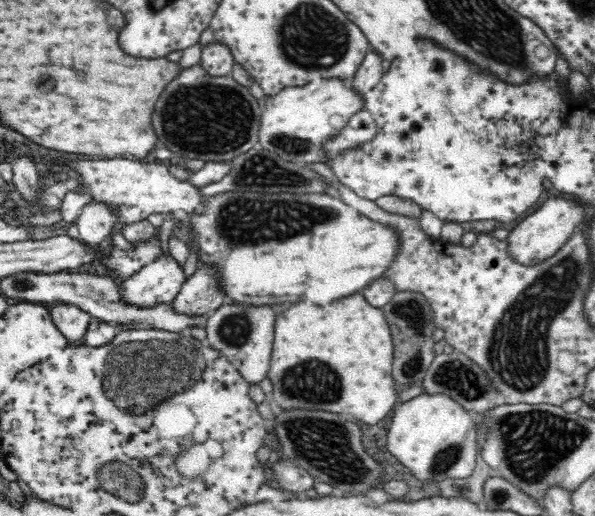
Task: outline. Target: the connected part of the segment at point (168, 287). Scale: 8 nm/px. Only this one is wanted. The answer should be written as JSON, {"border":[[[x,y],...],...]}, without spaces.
{"border":[[[161,254],[155,263],[142,267],[137,273],[121,283],[120,298],[123,304],[137,308],[152,308],[156,305],[169,304],[171,299],[178,295],[185,281],[183,268],[179,267],[171,256],[166,259],[165,255]]]}

